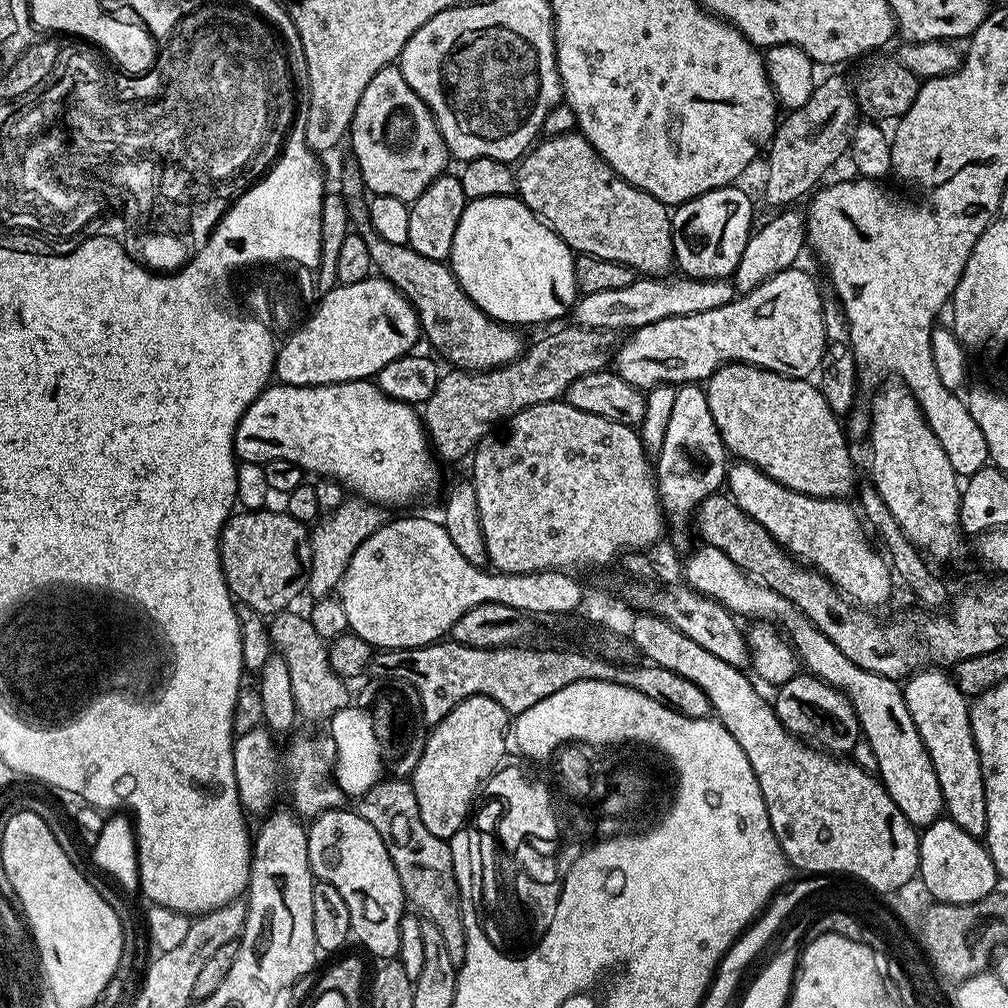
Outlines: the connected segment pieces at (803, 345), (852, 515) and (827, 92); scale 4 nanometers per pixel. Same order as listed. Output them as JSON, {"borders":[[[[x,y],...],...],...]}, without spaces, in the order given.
{"borders":[[[[793,266],[769,277],[748,293],[737,295],[726,306],[689,316],[662,318],[662,322],[637,328],[629,336],[632,337],[621,348],[619,345],[615,349],[614,371],[641,390],[656,388],[659,384],[679,386],[704,382],[723,364],[733,362],[753,364],[783,376],[808,378],[819,369],[823,360],[825,342],[822,291],[810,273],[803,272],[800,266]]],[[[743,462],[733,463],[729,467],[726,492],[742,511],[750,514],[750,518],[754,518],[754,522],[762,522],[762,526],[766,526],[768,533],[788,551],[789,556],[795,556],[809,568],[821,572],[849,600],[860,606],[872,606],[868,604],[884,604],[891,598],[892,580],[894,584],[893,569],[874,544],[872,549],[867,536],[869,533],[862,523],[861,513],[853,505],[852,509],[847,504],[849,502],[847,499],[810,497],[804,493],[795,492],[780,485],[774,478],[768,477],[762,469]]],[[[828,76],[825,80],[823,77],[817,83],[816,89],[810,94],[810,98],[806,98],[806,106],[791,109],[785,116],[788,117],[785,120],[783,117],[777,123],[776,133],[772,135],[771,141],[766,149],[768,173],[764,176],[764,200],[772,207],[772,210],[787,209],[789,206],[797,203],[795,200],[802,199],[804,195],[807,197],[821,183],[819,180],[843,156],[845,159],[852,142],[852,129],[858,123],[858,109],[853,85],[849,81],[847,84],[840,76]]]]}

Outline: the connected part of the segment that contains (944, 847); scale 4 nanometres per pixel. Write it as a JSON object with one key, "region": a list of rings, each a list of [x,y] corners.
{"region":[[[941,818],[919,833],[919,883],[924,883],[933,901],[942,904],[973,904],[997,891],[996,867],[987,847],[977,837],[966,834],[962,826]]]}

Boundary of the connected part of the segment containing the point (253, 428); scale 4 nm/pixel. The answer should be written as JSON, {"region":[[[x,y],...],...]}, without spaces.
{"region":[[[351,380],[341,384],[319,384],[318,386],[290,386],[279,382],[273,383],[263,392],[260,392],[258,398],[254,398],[254,402],[246,410],[246,414],[242,414],[242,418],[236,427],[236,454],[245,464],[265,465],[269,460],[286,458],[286,462],[294,462],[299,468],[304,469],[305,473],[317,472],[315,474],[317,477],[336,480],[349,493],[365,500],[371,500],[377,506],[412,504],[419,496],[426,495],[440,480],[439,466],[441,467],[441,465],[434,455],[434,449],[429,441],[421,413],[411,404],[403,404],[394,398],[390,398],[372,380]]]}

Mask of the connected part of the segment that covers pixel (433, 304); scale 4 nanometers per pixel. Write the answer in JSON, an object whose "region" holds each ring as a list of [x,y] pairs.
{"region":[[[349,166],[338,188],[348,201],[348,215],[354,230],[370,250],[373,269],[412,303],[412,309],[420,320],[423,339],[428,339],[452,363],[449,365],[465,372],[488,372],[491,368],[501,368],[520,357],[526,347],[526,340],[516,333],[519,331],[511,324],[502,324],[493,316],[487,316],[469,298],[466,290],[462,290],[458,278],[445,261],[426,258],[407,244],[386,242],[386,238],[374,230],[368,217],[367,203],[363,199],[356,200],[366,192],[359,168]]]}

